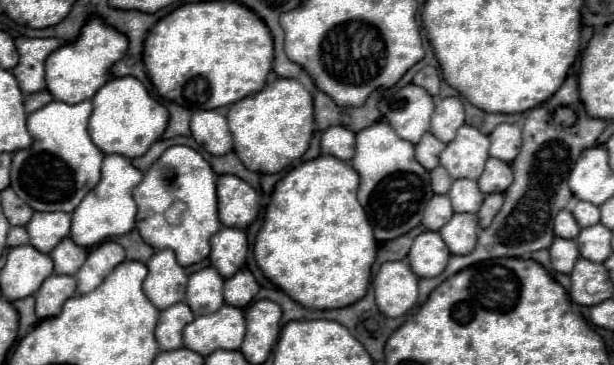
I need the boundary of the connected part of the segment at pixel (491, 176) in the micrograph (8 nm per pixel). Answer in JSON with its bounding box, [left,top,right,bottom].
[477,157,513,193]

